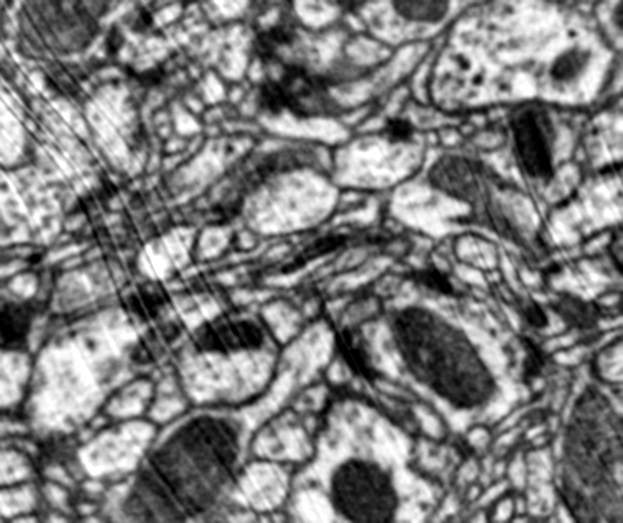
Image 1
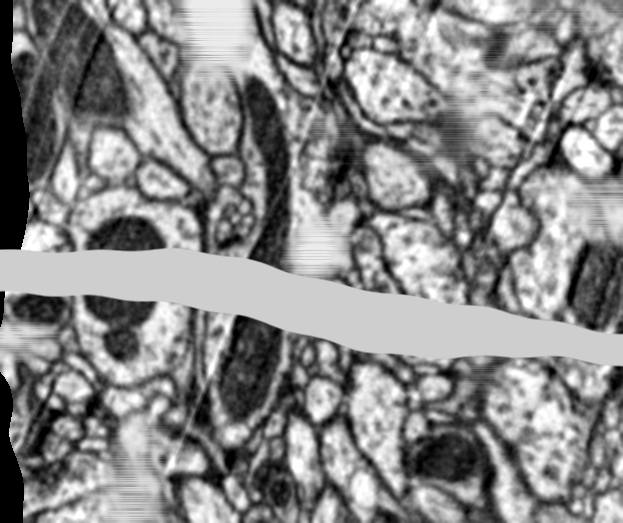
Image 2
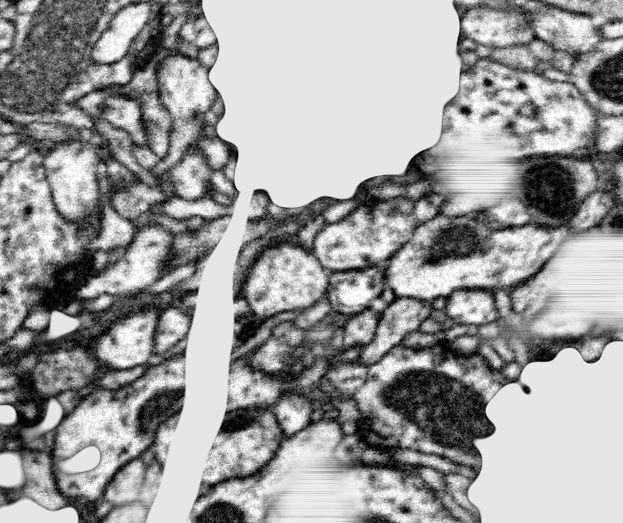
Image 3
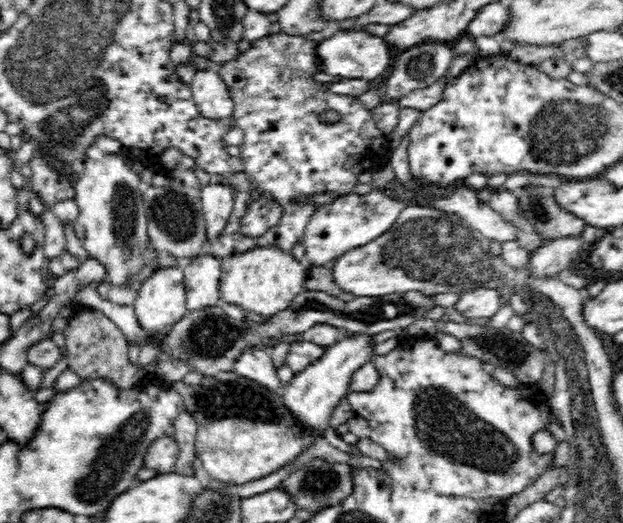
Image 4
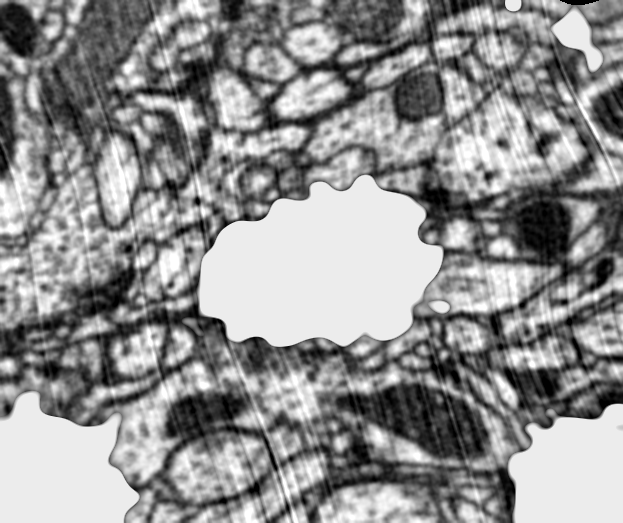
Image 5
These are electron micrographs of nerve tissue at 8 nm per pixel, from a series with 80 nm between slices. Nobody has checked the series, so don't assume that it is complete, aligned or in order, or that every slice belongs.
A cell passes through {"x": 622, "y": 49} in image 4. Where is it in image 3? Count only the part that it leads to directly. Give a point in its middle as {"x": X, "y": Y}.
{"x": 577, "y": 35}

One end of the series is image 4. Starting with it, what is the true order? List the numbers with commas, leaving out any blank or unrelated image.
4, 1, 3, 5, 2

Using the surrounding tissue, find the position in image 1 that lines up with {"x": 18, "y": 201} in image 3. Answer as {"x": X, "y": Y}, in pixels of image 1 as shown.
{"x": 60, "y": 133}

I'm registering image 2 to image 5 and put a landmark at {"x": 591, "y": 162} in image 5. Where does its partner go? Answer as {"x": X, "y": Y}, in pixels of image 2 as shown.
{"x": 528, "y": 517}

